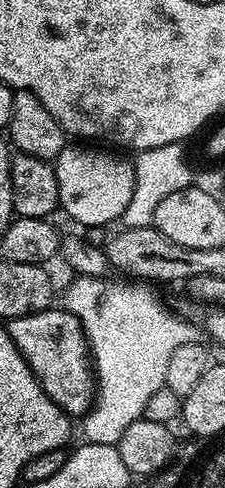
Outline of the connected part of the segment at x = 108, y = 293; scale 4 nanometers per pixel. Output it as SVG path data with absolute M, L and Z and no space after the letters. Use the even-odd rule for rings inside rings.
M80 276L65 290L64 309L70 310L85 329L95 371L93 405L84 415L85 434L116 444L125 429L145 417L147 400L165 384L167 363L179 344L196 342L199 330L172 314L145 284L131 286L110 280L86 280Z

